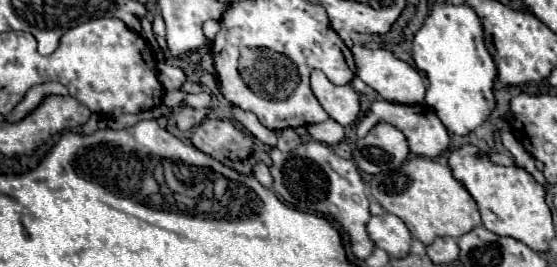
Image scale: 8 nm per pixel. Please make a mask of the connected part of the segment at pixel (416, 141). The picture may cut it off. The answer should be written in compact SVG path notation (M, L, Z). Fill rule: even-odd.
M379 99L379 101L375 101L371 105L371 111L359 123L357 137L363 137L365 133L369 133L377 123L391 123L391 125L395 125L407 137L409 151L413 155L437 157L439 153L443 153L449 147L449 133L447 133L445 125L439 121L439 117L435 117L433 109L427 109L427 105L395 105L395 103Z

